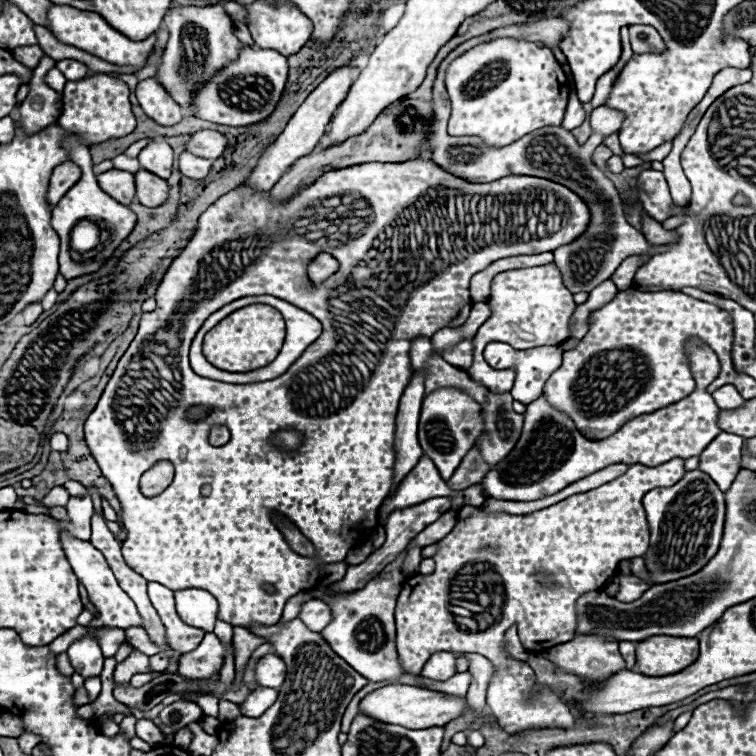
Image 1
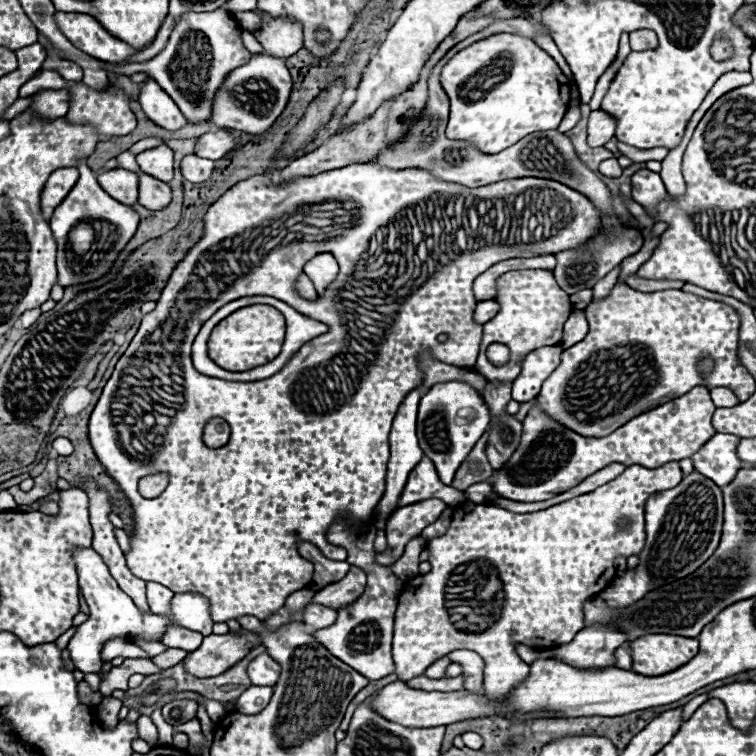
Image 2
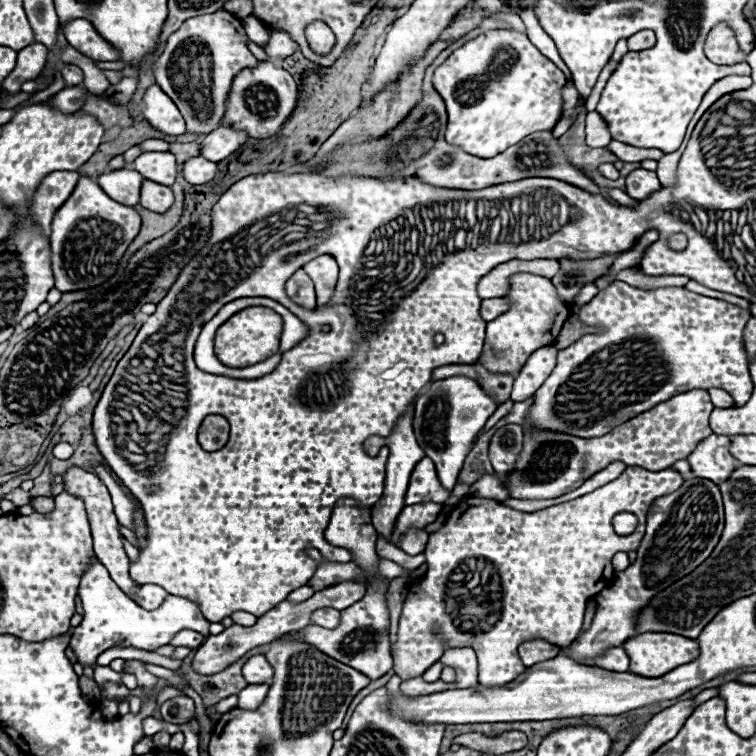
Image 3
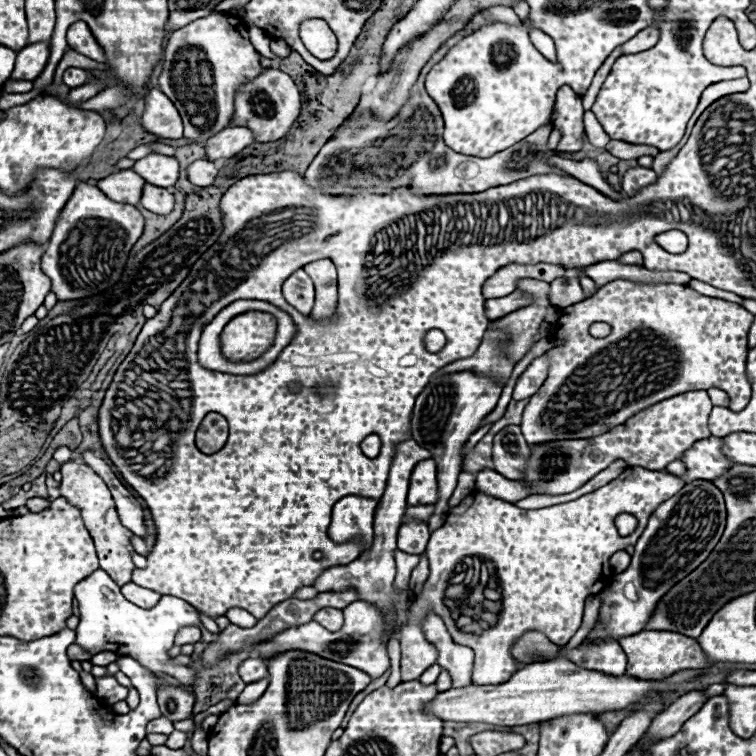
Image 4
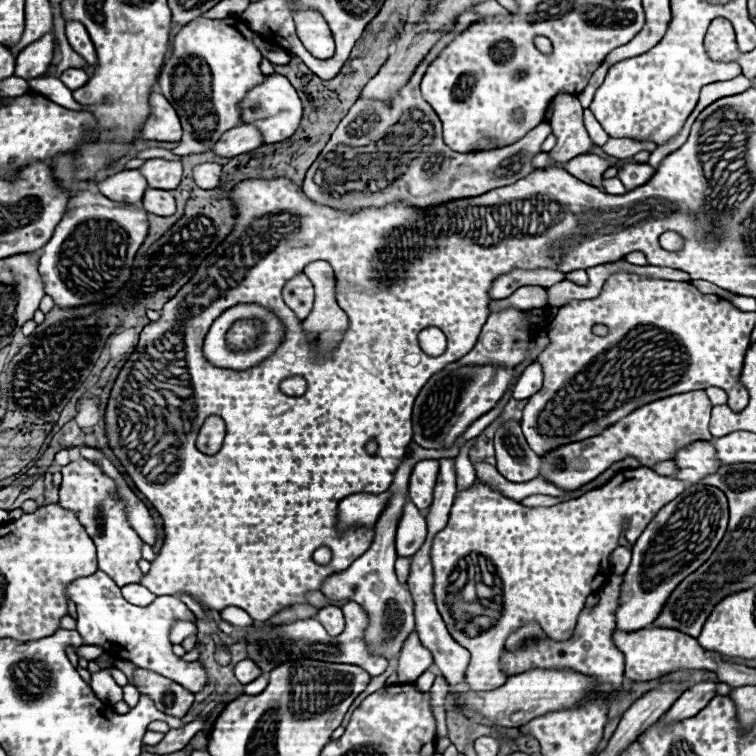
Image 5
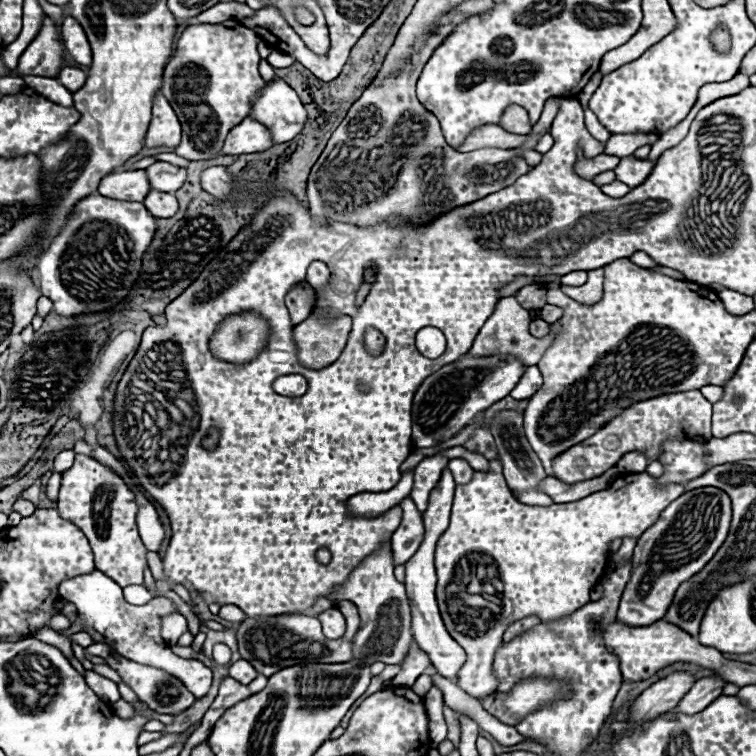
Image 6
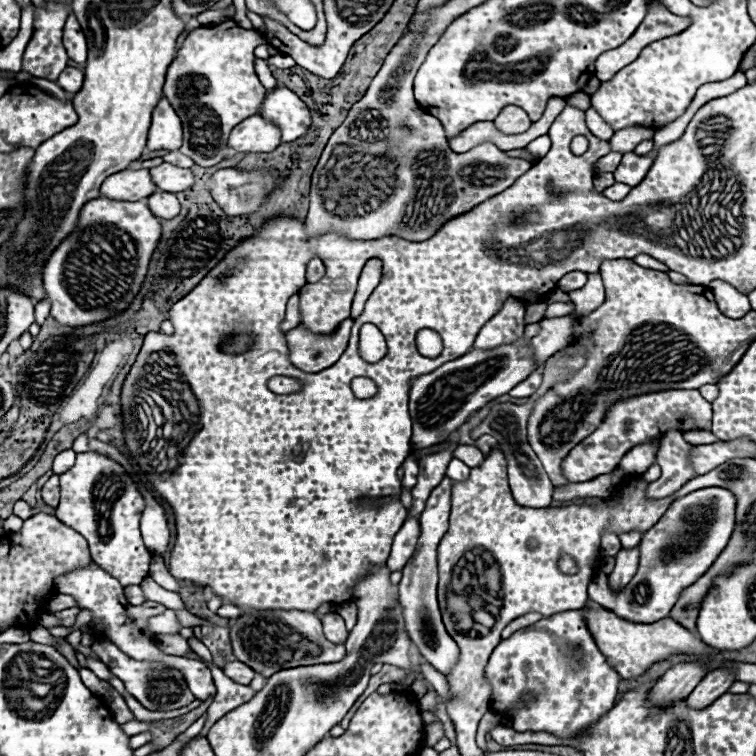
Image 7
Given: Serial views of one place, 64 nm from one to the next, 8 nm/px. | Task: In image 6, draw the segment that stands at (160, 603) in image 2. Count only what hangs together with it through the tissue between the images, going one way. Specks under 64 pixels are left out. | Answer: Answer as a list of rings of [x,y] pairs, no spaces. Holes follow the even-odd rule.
[[[132,584],[132,586],[126,586],[124,588],[124,598],[128,602],[132,602],[132,604],[146,604],[154,596],[152,596],[152,592],[144,584]]]

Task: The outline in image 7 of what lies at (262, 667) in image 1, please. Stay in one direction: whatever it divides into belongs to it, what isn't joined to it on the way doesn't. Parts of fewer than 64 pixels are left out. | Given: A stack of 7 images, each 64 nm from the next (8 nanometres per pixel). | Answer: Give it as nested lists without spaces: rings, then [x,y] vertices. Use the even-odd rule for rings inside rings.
[[[234,660],[234,662],[226,662],[224,674],[226,674],[228,678],[232,678],[234,682],[238,682],[238,684],[250,684],[250,680],[254,678],[256,672],[254,672],[250,666],[244,666],[244,662]]]

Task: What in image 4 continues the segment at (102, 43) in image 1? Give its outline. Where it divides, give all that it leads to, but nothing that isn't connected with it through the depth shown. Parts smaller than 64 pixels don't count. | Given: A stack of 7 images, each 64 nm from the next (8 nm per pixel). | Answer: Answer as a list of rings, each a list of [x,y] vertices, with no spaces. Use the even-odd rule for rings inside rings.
[[[74,22],[70,28],[68,28],[68,44],[72,50],[76,50],[78,54],[84,54],[96,62],[106,62],[106,52],[104,48],[96,42],[94,34],[88,30],[88,24],[86,22]]]

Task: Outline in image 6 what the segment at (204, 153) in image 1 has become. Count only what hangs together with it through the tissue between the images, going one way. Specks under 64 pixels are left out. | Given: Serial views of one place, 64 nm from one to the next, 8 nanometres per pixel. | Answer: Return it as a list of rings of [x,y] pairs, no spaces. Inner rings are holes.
[[[244,118],[236,128],[232,128],[224,140],[222,154],[240,156],[240,154],[252,154],[262,152],[268,146],[272,146],[270,132],[266,126],[252,118]]]

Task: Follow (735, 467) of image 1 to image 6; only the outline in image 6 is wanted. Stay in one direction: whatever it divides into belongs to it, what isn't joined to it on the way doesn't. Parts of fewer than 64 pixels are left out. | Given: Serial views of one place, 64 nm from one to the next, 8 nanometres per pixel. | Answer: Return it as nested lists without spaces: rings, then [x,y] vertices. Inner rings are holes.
[[[670,440],[662,448],[660,462],[666,466],[666,472],[658,478],[660,482],[688,482],[708,472],[710,466],[704,462],[708,452],[704,444],[692,440]]]

